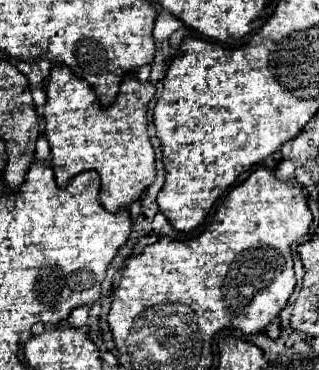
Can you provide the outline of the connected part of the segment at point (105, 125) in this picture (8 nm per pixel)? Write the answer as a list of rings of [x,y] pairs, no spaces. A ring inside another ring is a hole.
[[[54,64],[46,80],[44,120],[58,186],[68,186],[76,172],[96,170],[102,180],[100,202],[108,212],[118,212],[136,202],[156,174],[146,120],[146,106],[154,92],[154,84],[142,84],[134,76],[126,76],[116,100],[102,110],[94,90],[84,80],[76,78],[68,66]]]

